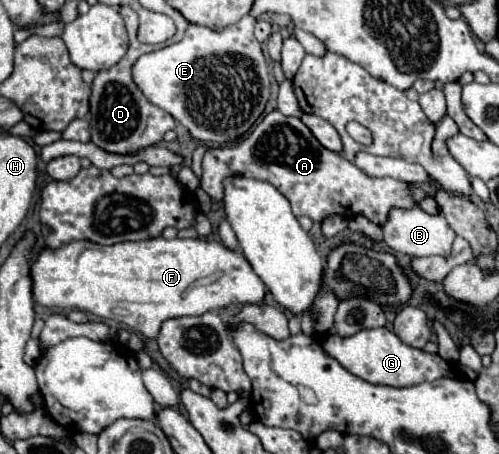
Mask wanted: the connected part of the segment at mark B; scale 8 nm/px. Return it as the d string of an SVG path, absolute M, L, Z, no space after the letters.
M394 208L390 210L390 218L388 222L382 226L384 232L384 242L400 254L408 254L408 256L448 256L452 242L456 238L454 230L448 226L448 222L444 220L442 214L430 216L426 212L422 212L420 208L412 208L412 210L400 210Z

